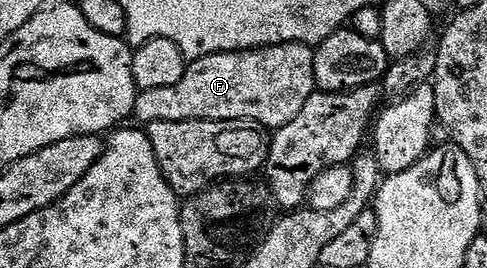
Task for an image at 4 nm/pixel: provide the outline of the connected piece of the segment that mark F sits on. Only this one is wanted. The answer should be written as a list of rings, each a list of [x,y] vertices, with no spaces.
[[[298,42],[285,46],[264,46],[261,50],[239,50],[234,54],[212,54],[206,58],[190,61],[185,67],[185,75],[173,87],[142,90],[137,95],[133,112],[141,124],[151,122],[236,122],[256,124],[258,127],[270,126],[275,132],[281,126],[291,124],[303,104],[315,93],[314,47]]]

